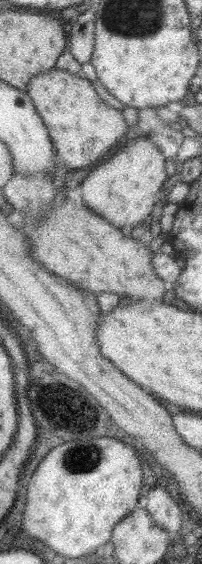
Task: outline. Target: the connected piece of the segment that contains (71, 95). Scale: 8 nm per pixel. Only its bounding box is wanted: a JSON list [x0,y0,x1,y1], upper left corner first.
[26,68,130,170]

